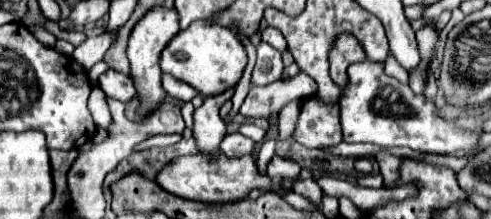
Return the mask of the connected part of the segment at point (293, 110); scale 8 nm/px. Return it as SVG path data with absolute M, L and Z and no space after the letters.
M290 101L282 111L280 111L280 135L278 139L282 141L288 141L294 133L294 127L296 127L296 119L298 119L298 113L300 113L300 101Z

